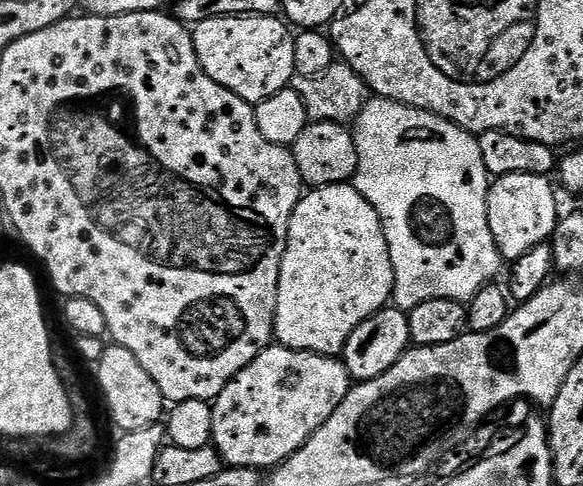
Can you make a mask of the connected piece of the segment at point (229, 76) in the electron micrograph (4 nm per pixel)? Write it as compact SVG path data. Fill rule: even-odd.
M278 16L210 17L194 26L193 36L197 59L209 79L221 83L221 87L233 91L233 95L245 99L251 105L256 106L260 101L269 99L269 95L277 95L277 91L288 88L292 77L296 76L293 63L295 38L292 30Z

